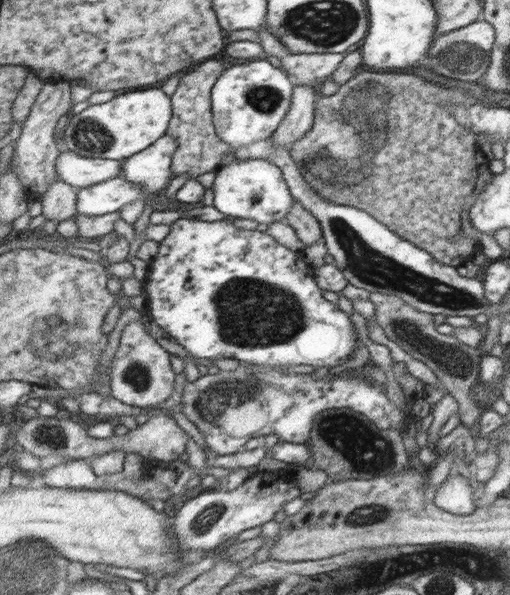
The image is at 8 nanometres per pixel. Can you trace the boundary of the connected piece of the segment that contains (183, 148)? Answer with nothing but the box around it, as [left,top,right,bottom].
[167,59,233,179]

